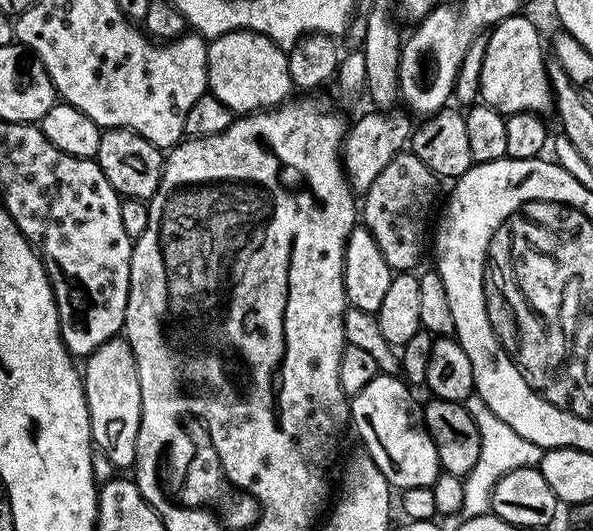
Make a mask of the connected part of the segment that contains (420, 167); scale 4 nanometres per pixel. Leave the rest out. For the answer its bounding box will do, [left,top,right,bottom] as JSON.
[362,152,436,272]

